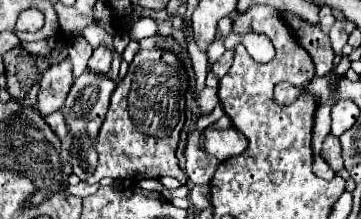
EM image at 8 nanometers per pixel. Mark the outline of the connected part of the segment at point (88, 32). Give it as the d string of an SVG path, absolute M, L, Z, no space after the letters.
M86 26L80 34L82 34L82 38L86 38L94 48L96 48L100 42L108 42L108 48L114 50L114 36L108 34L106 30L102 30L100 26Z

